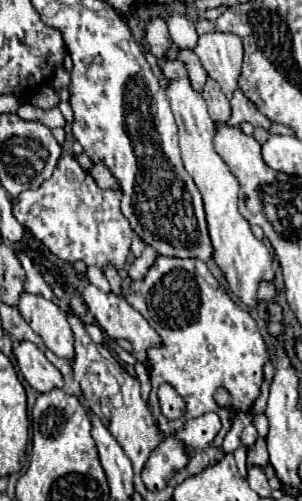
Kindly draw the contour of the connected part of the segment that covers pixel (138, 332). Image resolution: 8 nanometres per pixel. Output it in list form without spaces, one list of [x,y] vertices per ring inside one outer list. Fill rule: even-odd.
[[[87,285],[85,291],[83,291],[83,295],[85,295],[85,303],[87,303],[89,311],[95,315],[99,327],[103,327],[103,331],[105,331],[111,339],[127,339],[127,341],[131,341],[133,353],[135,353],[135,357],[137,357],[141,363],[145,361],[145,355],[147,355],[147,349],[149,349],[149,347],[159,347],[159,345],[161,345],[159,333],[147,323],[147,319],[145,319],[139,311],[135,311],[135,309],[125,301],[125,297],[121,297],[121,295],[117,297],[117,295],[113,295],[113,293],[103,293],[103,291],[99,291],[95,285]]]

